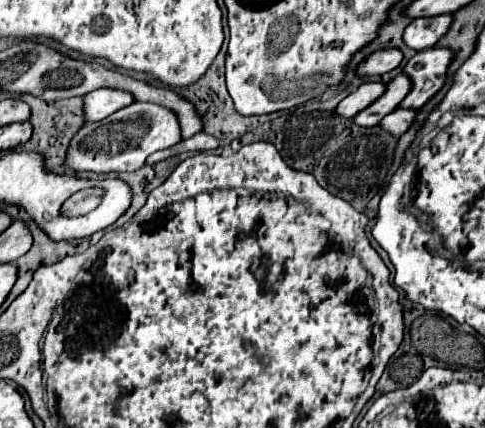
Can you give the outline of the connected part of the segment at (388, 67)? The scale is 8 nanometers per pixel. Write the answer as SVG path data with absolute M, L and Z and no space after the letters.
M383 49L383 51L373 51L369 57L365 57L357 65L357 75L359 77L371 77L371 75L383 75L393 71L403 59L403 53L399 49Z

